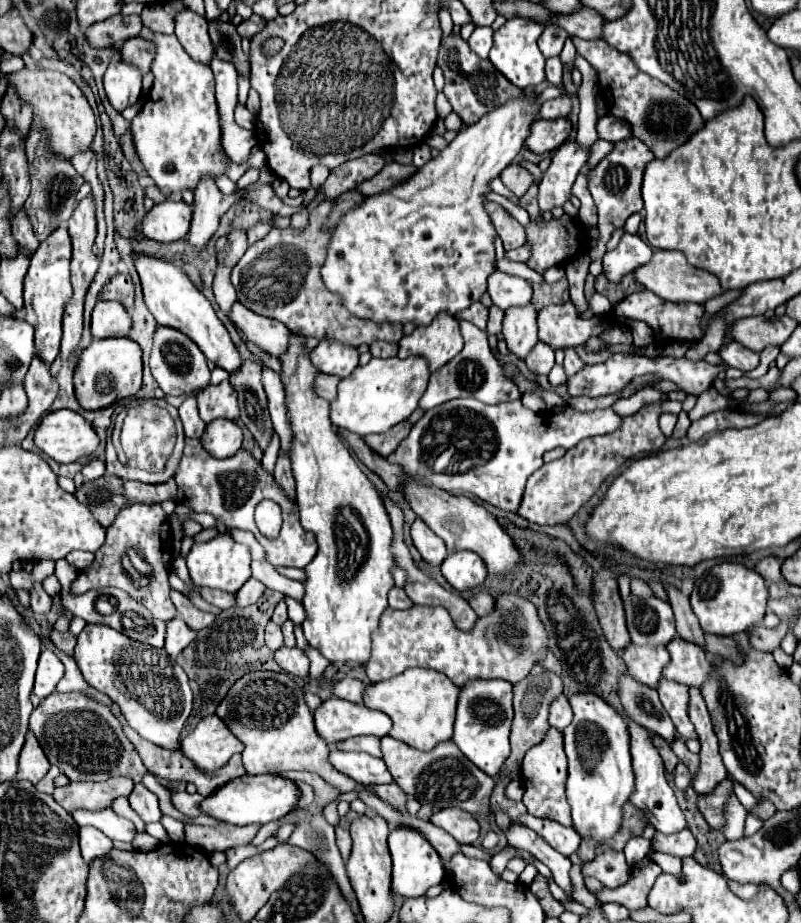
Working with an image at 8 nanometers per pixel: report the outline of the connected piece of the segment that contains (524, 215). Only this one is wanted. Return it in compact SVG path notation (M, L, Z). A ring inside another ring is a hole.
M495 192L488 193L486 195L488 201L494 201L499 203L508 213L510 213L517 221L519 221L523 226L530 222L530 217L527 211L522 207L513 204L508 198L497 194Z

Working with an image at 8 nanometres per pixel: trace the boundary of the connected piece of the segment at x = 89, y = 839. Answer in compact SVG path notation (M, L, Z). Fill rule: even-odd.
M79 827L79 845L85 863L91 865L95 859L101 859L111 851L113 841L93 827Z

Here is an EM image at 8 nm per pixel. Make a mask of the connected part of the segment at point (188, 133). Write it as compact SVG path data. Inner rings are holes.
M143 27L139 37L155 45L155 59L151 65L155 83L143 109L131 121L131 135L137 157L155 185L163 193L169 191L171 195L177 195L185 189L195 191L203 177L219 179L221 175L227 175L231 181L237 181L249 167L263 167L265 155L259 147L251 149L245 163L235 163L225 153L211 67L191 59L175 35L161 35Z

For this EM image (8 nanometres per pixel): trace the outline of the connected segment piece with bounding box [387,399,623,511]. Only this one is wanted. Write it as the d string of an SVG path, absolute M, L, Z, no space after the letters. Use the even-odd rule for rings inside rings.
M451 399L431 411L427 411L411 429L411 433L401 441L401 445L393 451L393 455L387 459L389 463L399 465L409 477L413 477L417 483L427 483L437 489L443 489L451 495L475 495L481 501L495 505L503 511L517 511L525 483L529 475L543 465L543 453L549 449L562 447L566 450L575 447L579 441L595 435L607 435L613 433L621 427L623 417L613 411L613 407L607 409L597 409L589 413L579 413L571 407L567 407L561 413L551 413L547 411L547 417L541 413L533 413L521 405L521 401L511 401L511 403L499 403L499 405L485 405L475 399ZM451 449L449 457L449 467L455 467L455 475L449 473L435 473L433 463L435 459Z

